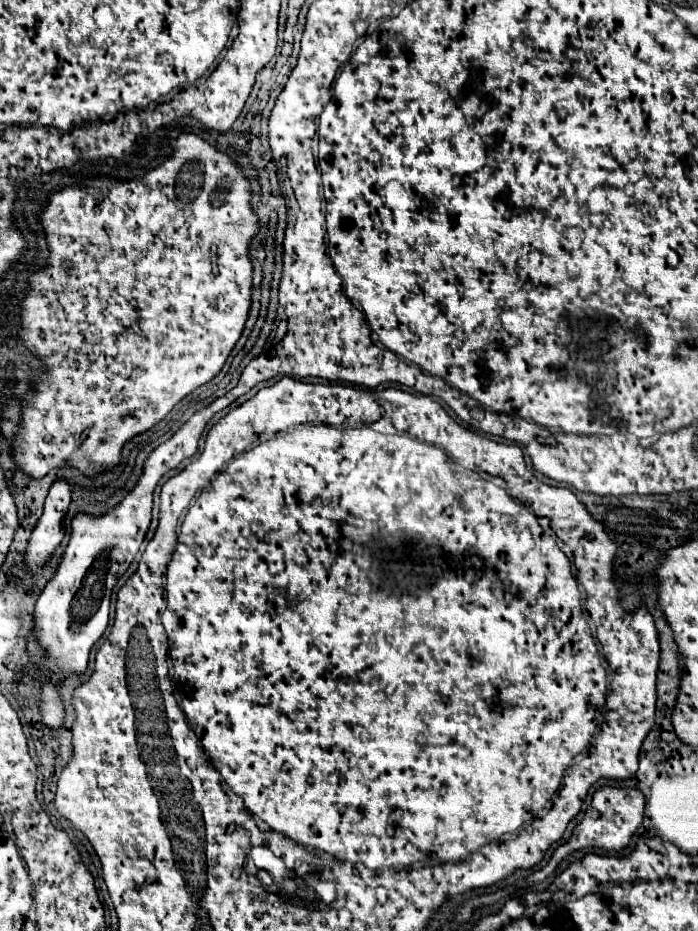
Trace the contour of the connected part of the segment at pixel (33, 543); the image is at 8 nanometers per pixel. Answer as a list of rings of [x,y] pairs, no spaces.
[[[59,478],[53,482],[49,488],[47,500],[45,500],[45,510],[41,520],[37,522],[27,552],[25,552],[25,562],[29,568],[35,572],[39,566],[43,566],[53,554],[55,548],[61,544],[65,538],[65,526],[63,520],[67,516],[67,508],[71,502],[71,486],[65,478]]]

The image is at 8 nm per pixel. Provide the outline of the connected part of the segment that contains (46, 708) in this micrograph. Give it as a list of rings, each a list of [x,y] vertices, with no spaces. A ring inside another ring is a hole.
[[[51,684],[43,686],[39,694],[41,694],[41,702],[43,702],[43,704],[41,704],[43,722],[45,722],[49,728],[57,730],[57,728],[61,726],[61,722],[63,722],[61,696],[59,696],[59,692],[55,690],[55,686],[51,686]]]

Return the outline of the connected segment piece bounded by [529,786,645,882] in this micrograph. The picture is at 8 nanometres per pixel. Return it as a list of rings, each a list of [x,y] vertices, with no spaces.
[[[603,786],[601,790],[595,792],[591,806],[585,812],[585,818],[577,824],[575,834],[555,850],[553,858],[549,860],[549,864],[545,868],[541,868],[539,872],[531,874],[529,880],[531,882],[543,882],[545,878],[549,878],[555,868],[559,866],[561,860],[565,860],[569,854],[583,850],[583,848],[595,848],[595,850],[607,850],[607,852],[621,852],[623,848],[629,846],[633,834],[637,832],[637,828],[643,822],[643,808],[645,808],[645,798],[639,790],[633,788],[615,788],[615,786]]]

